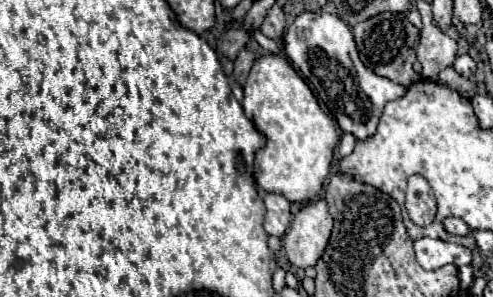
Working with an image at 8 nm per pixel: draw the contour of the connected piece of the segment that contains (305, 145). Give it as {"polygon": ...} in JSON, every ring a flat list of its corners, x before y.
{"polygon":[[262,56,254,62,243,86,242,108,266,136,266,146,256,152,254,178,260,190,280,192,290,202,314,200,330,174,338,132,334,120,320,108,316,96,284,56]]}

